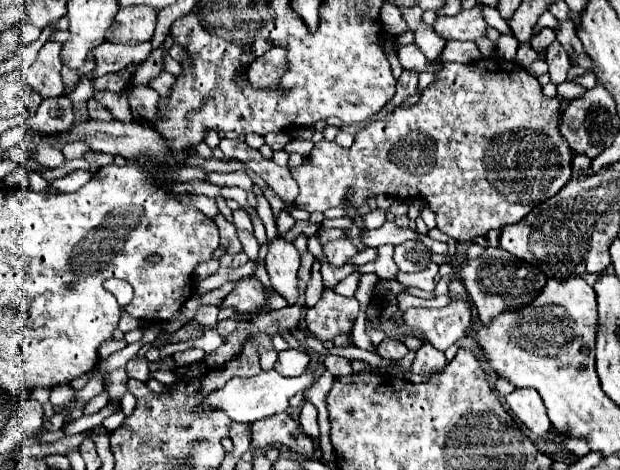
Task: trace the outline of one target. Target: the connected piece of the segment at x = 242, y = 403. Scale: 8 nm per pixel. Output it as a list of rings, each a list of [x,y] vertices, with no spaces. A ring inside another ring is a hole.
[[[275,369],[273,371],[261,371],[259,375],[253,377],[231,377],[221,389],[213,391],[209,397],[205,397],[201,401],[201,405],[197,407],[197,411],[205,411],[205,409],[219,409],[225,411],[233,421],[237,423],[255,423],[259,419],[267,419],[271,415],[283,413],[289,407],[289,399],[299,393],[305,391],[309,385],[313,385],[313,371],[307,369],[303,375],[299,377],[281,377]]]

